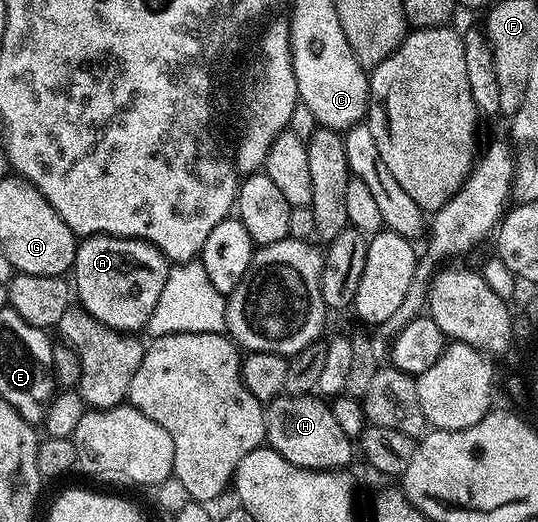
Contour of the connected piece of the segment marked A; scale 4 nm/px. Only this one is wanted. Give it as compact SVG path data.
M92 234L75 248L73 294L78 305L101 324L114 330L139 332L157 308L161 288L165 288L169 263L160 250L142 238L117 238L113 234Z

